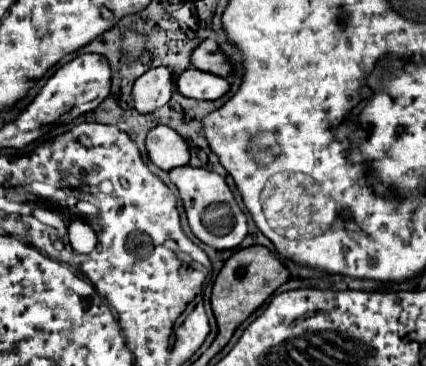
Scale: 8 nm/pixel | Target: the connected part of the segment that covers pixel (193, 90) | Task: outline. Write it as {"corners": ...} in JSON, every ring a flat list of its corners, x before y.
{"corners":[[187,69,177,79,177,89,191,99,219,99,229,91,229,81,199,69]]}

